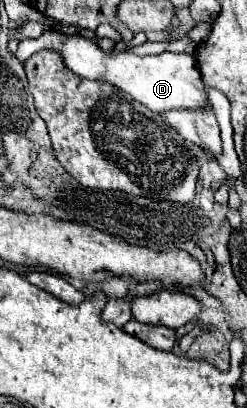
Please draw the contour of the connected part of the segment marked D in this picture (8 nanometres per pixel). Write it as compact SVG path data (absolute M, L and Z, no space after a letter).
M59 30L43 32L39 38L23 38L17 48L17 60L25 62L33 54L41 50L55 50L61 54L65 66L89 80L109 82L117 90L129 94L135 102L147 106L153 112L167 112L167 110L193 110L193 108L207 108L207 94L203 90L201 74L197 70L197 60L191 54L173 54L161 52L157 56L137 56L129 50L125 52L107 52L97 46L95 38L85 38L79 34L63 34Z

